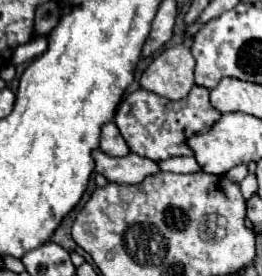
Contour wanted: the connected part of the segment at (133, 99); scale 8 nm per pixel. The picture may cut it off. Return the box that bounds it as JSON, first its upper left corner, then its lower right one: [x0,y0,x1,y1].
[114,85,220,161]

